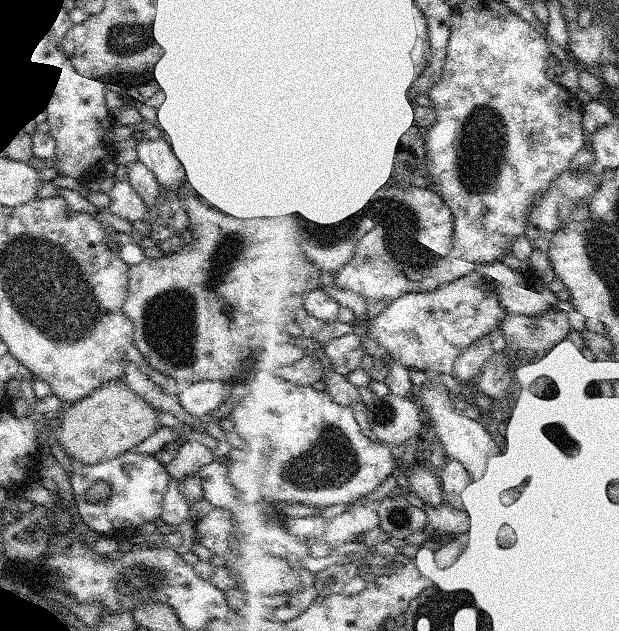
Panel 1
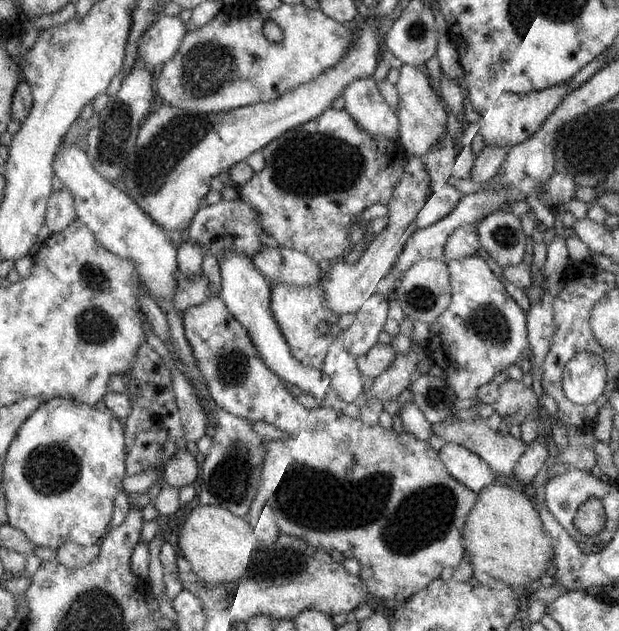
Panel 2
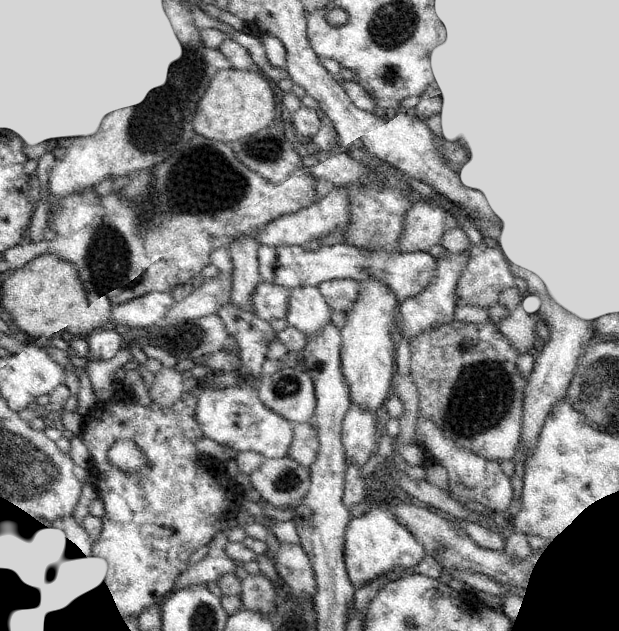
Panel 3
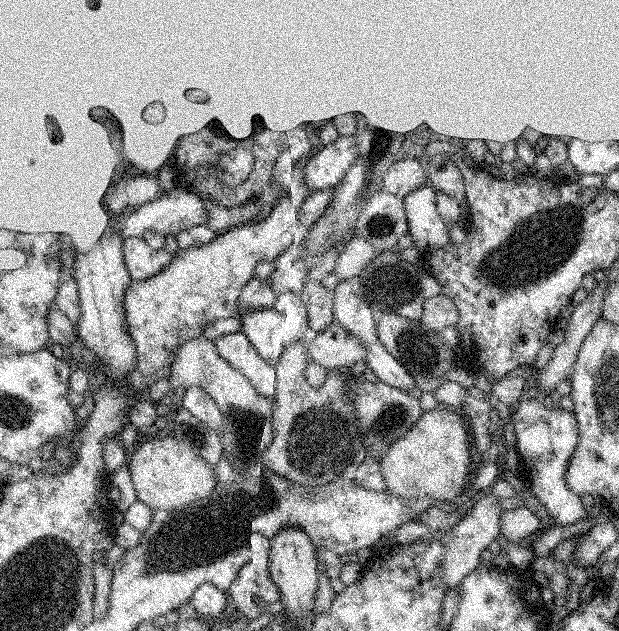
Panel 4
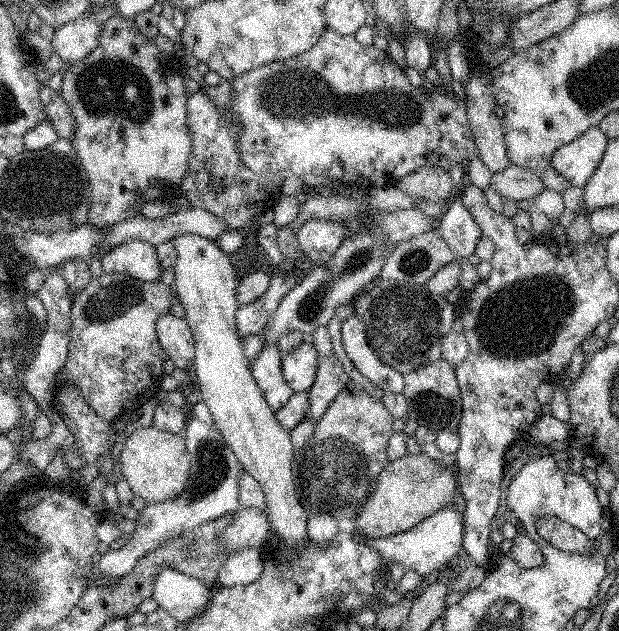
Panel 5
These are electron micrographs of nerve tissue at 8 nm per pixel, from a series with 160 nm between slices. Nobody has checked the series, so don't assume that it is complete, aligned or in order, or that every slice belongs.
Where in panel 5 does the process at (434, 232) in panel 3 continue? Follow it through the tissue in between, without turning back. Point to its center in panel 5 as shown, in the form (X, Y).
(136, 258)

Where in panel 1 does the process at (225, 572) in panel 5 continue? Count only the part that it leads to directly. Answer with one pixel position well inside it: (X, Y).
(123, 202)

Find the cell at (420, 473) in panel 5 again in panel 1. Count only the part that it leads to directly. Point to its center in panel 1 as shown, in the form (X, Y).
(112, 420)

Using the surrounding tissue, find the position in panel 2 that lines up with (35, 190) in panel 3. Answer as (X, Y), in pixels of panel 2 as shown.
(418, 612)

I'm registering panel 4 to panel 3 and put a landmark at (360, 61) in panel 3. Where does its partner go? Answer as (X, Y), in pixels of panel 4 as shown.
(60, 411)

